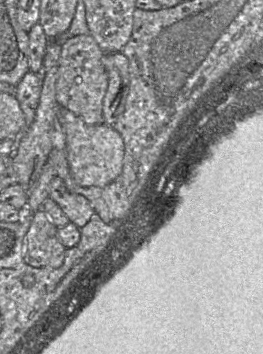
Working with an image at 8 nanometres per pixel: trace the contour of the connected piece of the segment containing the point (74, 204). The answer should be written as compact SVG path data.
M57 175L50 182L49 197L61 207L69 221L79 228L95 214L90 201L84 195L71 191Z

